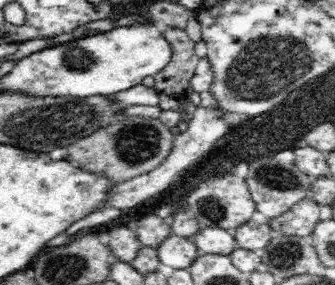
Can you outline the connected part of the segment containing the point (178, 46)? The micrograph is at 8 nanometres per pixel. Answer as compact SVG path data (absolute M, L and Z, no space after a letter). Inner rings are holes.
M163 28L166 40L172 45L172 58L153 77L155 88L174 97L188 97L193 92L192 77L201 59L194 51L195 43L184 28Z

